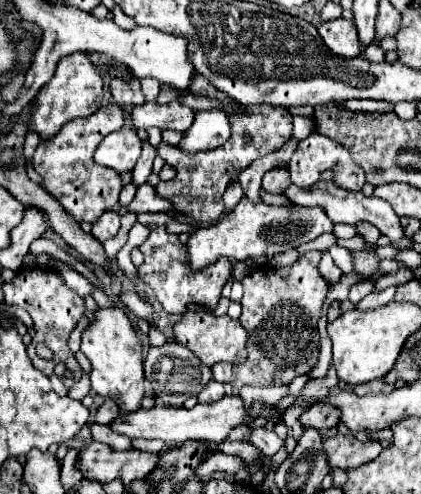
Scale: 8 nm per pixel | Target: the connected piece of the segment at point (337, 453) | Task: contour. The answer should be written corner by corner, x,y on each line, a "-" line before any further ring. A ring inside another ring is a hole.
335,435
331,439
325,439
323,441
323,451
327,453
327,461
329,461
329,467
337,467
337,469
355,469
363,463
369,463
373,461
379,453
381,453
381,443
377,441
359,441
357,437
353,435

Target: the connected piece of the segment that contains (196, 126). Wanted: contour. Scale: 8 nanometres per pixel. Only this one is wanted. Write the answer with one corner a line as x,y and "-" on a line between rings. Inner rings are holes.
197,111
193,125
183,133
177,149
183,153
209,151
223,145
231,135
229,119
223,111

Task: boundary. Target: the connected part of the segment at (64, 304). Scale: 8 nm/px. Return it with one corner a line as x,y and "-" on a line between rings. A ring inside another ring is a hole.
23,267
17,271
15,279
11,283
5,283
3,285
3,295
5,295
5,303
7,305
17,305
17,307
23,307
31,319
33,319
33,329
35,329
35,337
31,339
31,343
27,345
27,355
31,359
31,363
41,371
45,373
47,377
53,375
53,369
57,363
65,363
69,373
71,373
71,379
73,381
79,381
83,377
83,369
79,367
75,355
71,353
71,349
67,347
67,339
71,335
71,331
77,327
79,319
85,315
85,301
75,293
71,291
63,277
59,275
59,271
51,269
51,267
-
43,341
47,343
51,349
53,349
53,359
51,361
43,361
39,359
33,351
35,351
35,345

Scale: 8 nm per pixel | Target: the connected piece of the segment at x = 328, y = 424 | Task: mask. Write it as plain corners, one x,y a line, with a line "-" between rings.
311,405
311,407
299,417
299,423
301,423
303,427
311,427
311,429
317,429
317,431
331,429
331,427
337,427
337,423
339,423
339,413
337,413
337,409
333,409
331,405

